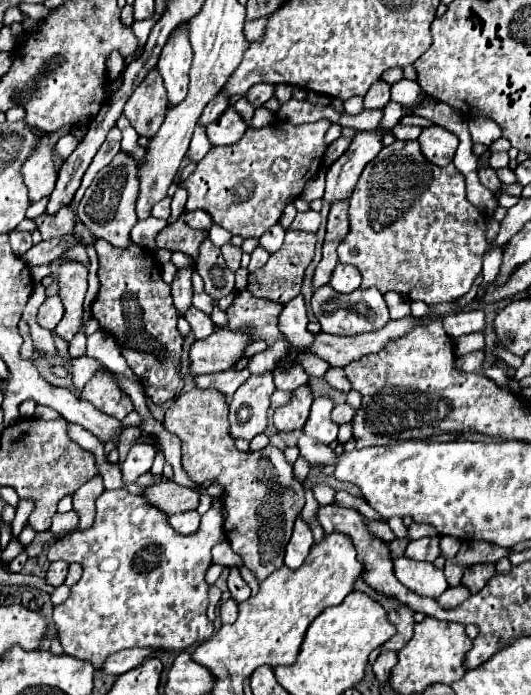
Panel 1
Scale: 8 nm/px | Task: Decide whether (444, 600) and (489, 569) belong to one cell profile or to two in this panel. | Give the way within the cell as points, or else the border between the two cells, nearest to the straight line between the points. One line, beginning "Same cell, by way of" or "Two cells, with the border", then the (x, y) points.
Two cells, with the border (461, 583), (464, 586), (466, 586), (466, 588), (469, 588), (471, 595)

